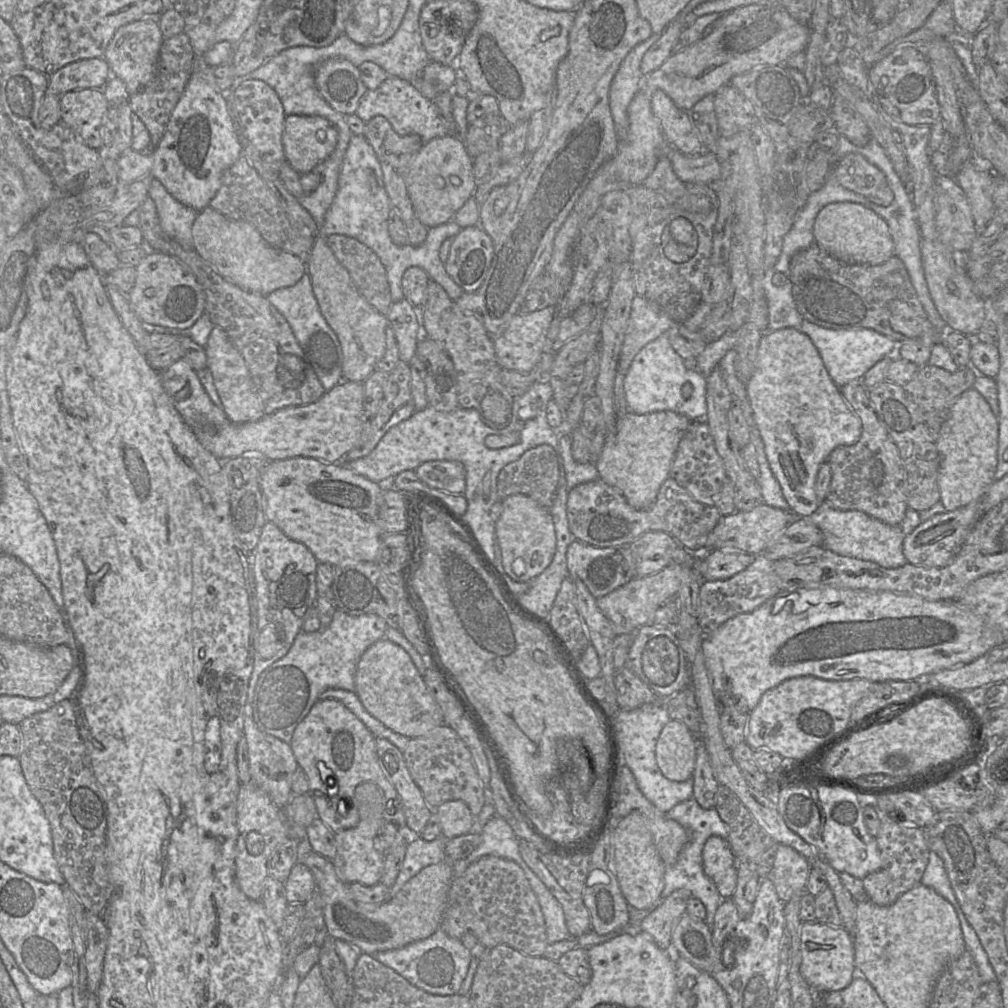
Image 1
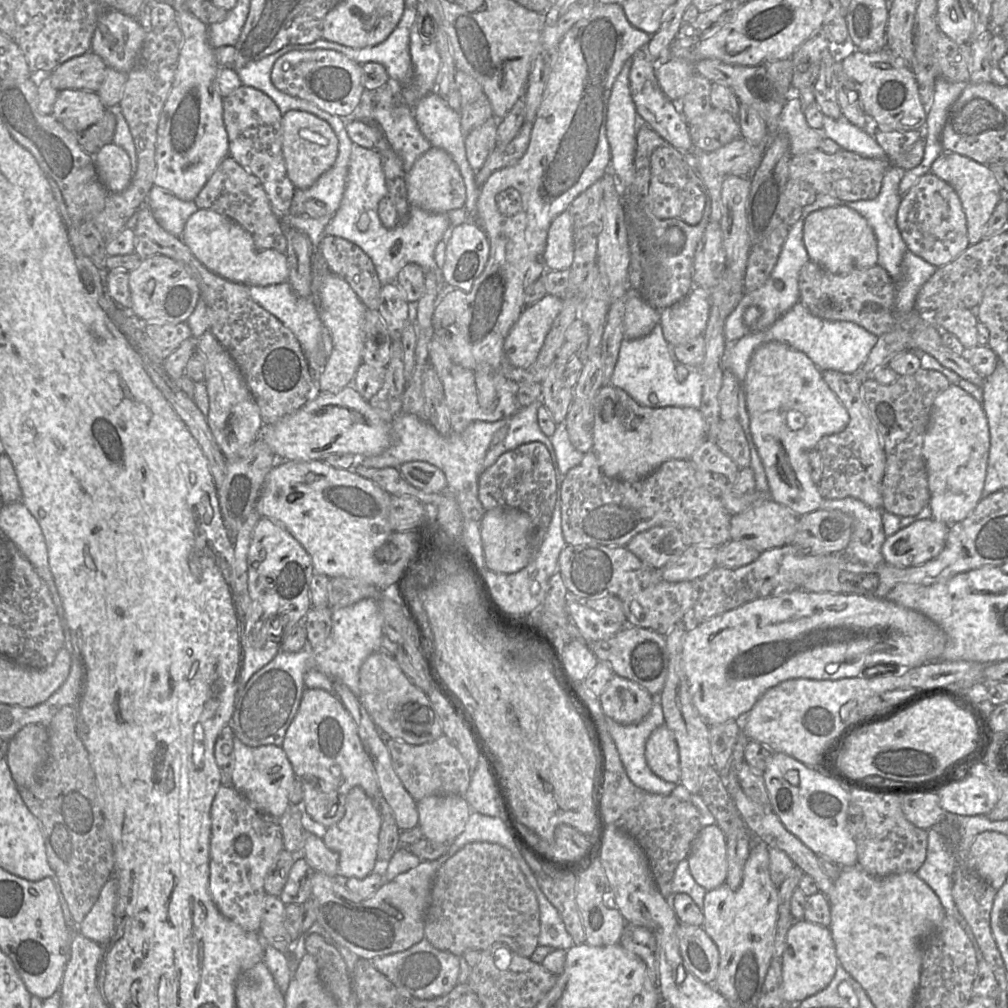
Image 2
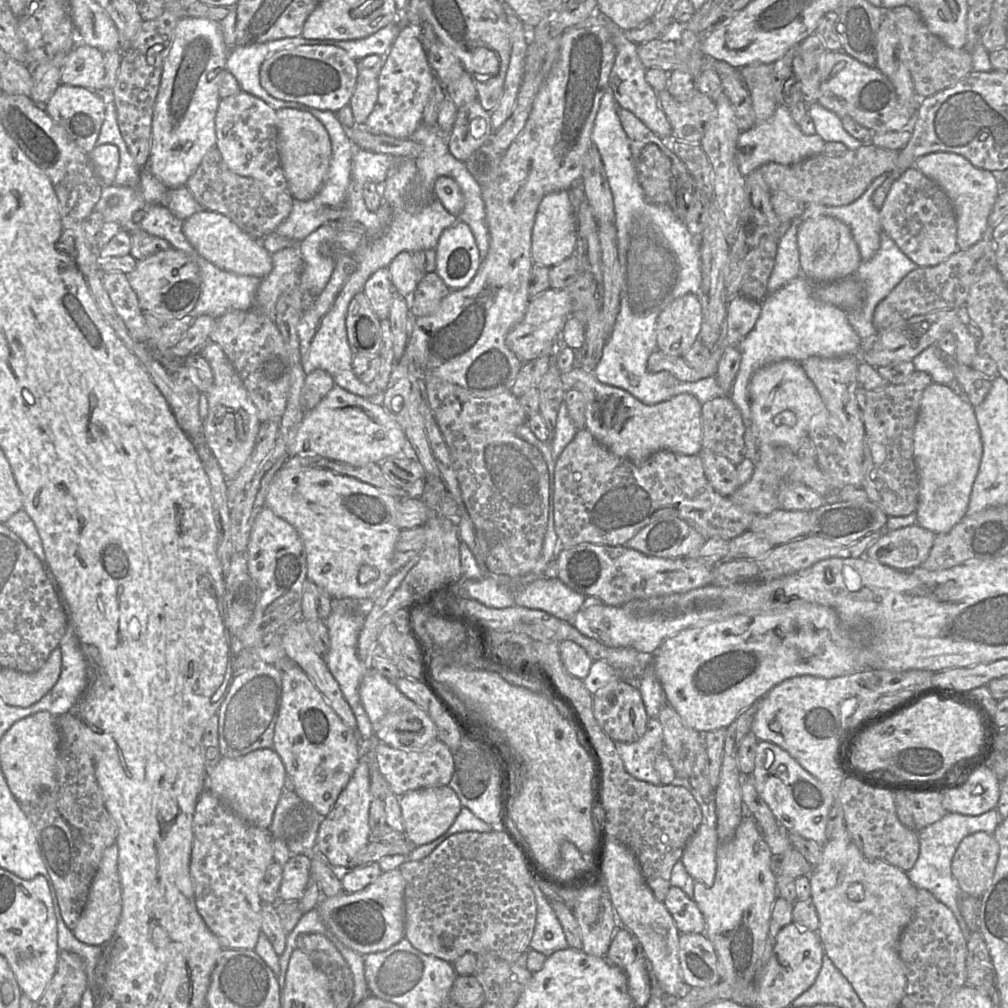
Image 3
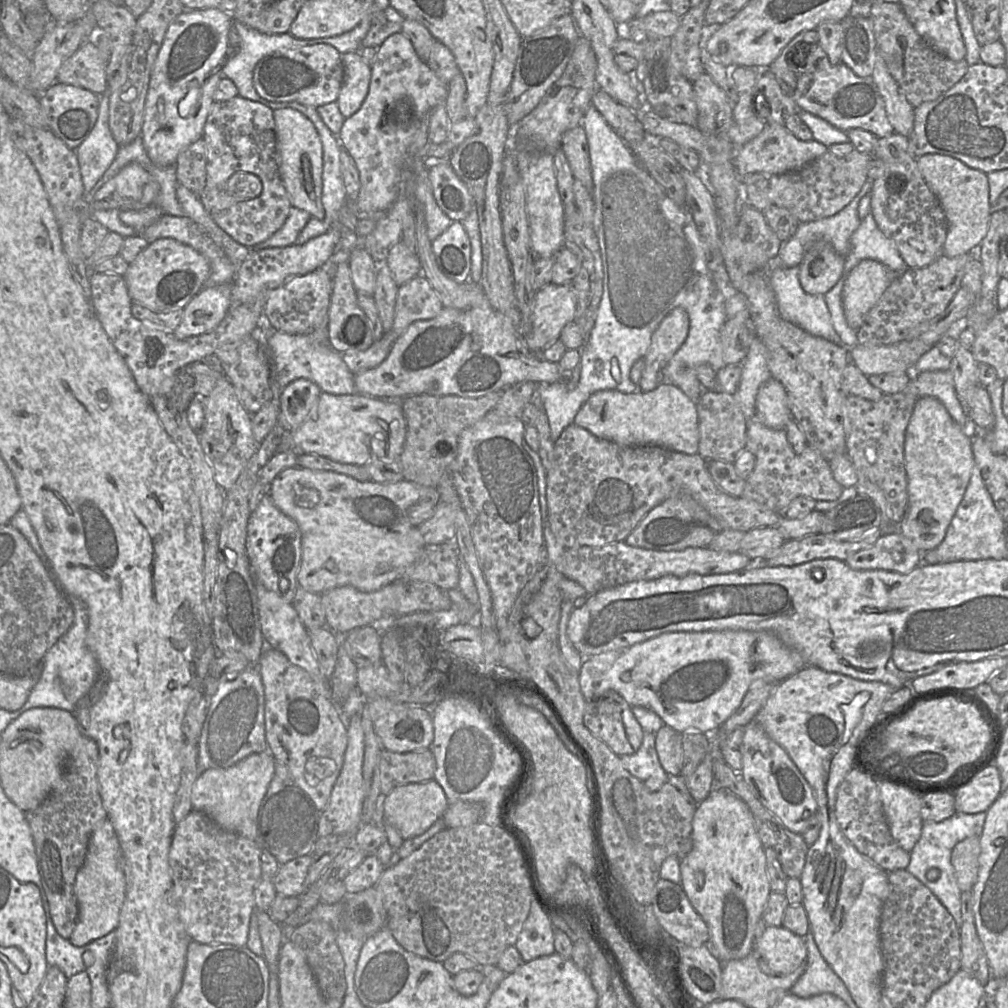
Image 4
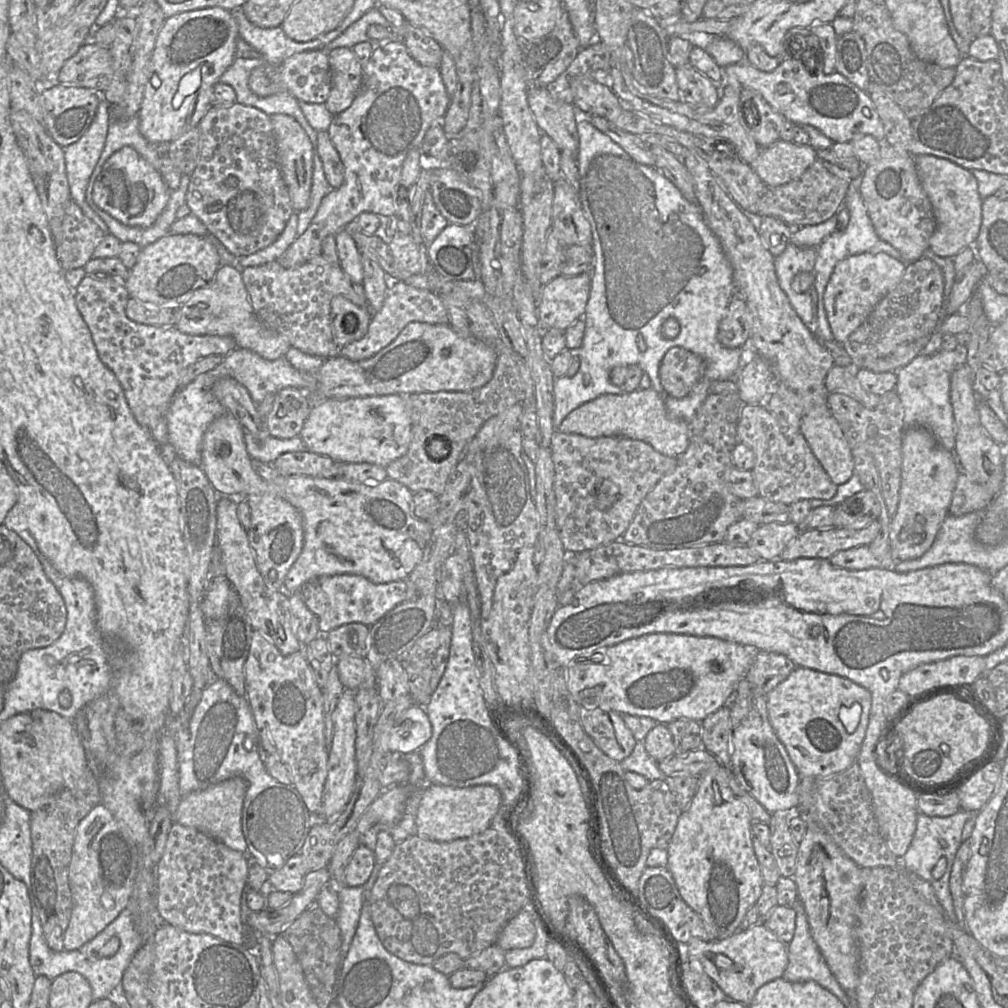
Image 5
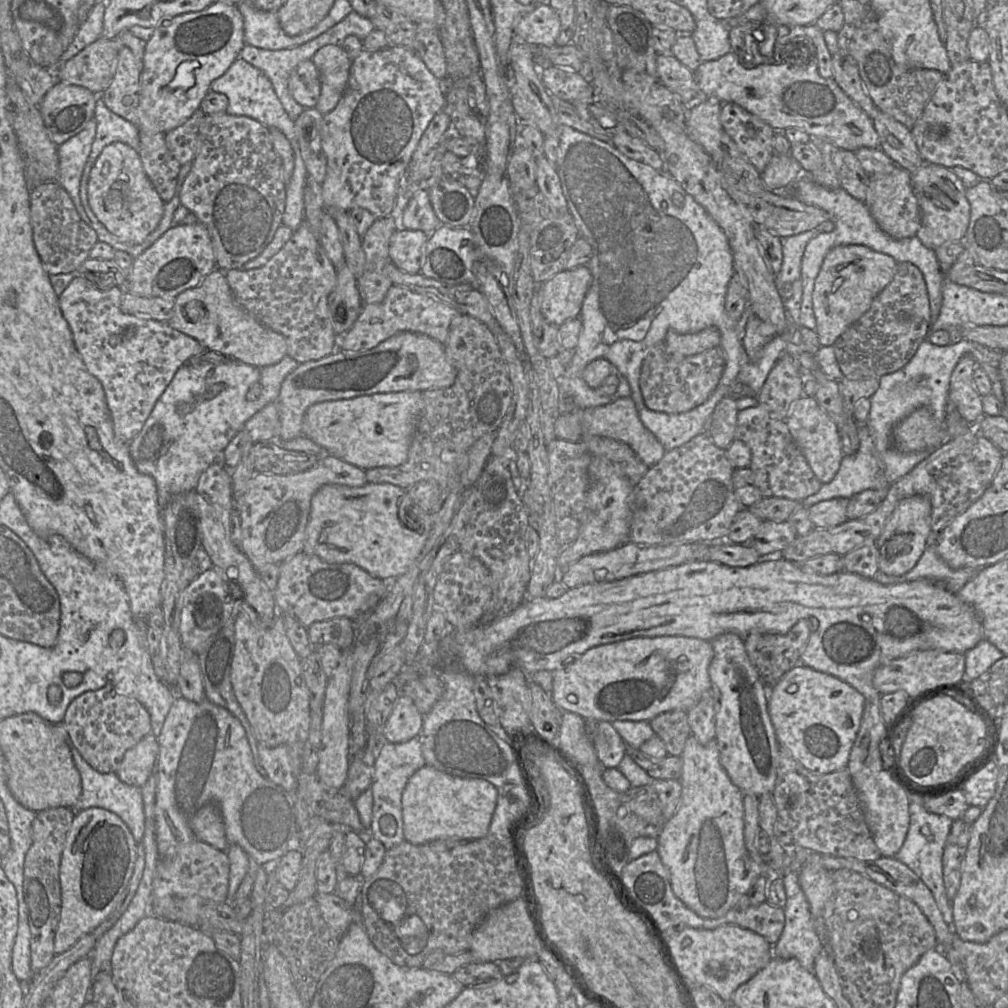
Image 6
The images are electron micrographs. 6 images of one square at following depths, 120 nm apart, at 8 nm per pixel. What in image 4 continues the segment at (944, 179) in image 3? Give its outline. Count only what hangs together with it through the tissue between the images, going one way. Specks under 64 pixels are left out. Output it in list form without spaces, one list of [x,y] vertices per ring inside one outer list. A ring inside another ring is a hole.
[[[925,154],[917,158],[918,168],[932,192],[937,196],[947,219],[948,231],[943,254],[957,257],[976,251],[986,237],[993,206],[989,201],[987,174],[968,167],[947,155]]]

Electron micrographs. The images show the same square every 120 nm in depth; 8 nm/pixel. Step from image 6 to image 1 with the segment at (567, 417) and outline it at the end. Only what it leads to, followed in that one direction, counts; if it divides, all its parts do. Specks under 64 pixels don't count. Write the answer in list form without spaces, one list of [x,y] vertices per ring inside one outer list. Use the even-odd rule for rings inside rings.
[[[630,411],[619,417],[614,432],[607,435],[601,454],[595,462],[599,478],[617,489],[635,509],[648,509],[655,502],[662,483],[670,476],[677,446],[690,423],[689,418],[673,411],[641,415]]]

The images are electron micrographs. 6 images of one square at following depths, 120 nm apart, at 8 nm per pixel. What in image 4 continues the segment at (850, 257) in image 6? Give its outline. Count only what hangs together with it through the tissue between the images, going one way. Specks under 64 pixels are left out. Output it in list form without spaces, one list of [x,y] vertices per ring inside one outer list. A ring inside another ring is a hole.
[[[864,259],[848,274],[842,291],[842,304],[848,325],[858,330],[870,309],[898,278],[884,264]]]

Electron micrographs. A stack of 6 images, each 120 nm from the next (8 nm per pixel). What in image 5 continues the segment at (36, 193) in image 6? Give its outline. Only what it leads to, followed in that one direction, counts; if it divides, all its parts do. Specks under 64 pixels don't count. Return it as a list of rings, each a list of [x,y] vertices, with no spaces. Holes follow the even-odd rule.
[[[72,199],[68,201],[61,225],[61,241],[55,244],[62,268],[65,271],[84,268],[93,258],[94,251],[104,236]]]

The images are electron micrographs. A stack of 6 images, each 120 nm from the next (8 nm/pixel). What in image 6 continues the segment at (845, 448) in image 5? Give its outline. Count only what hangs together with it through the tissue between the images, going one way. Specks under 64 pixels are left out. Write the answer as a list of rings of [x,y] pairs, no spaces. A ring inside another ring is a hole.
[[[802,396],[795,400],[790,405],[788,415],[784,421],[817,479],[822,484],[832,481],[844,456],[840,434],[836,424],[819,406],[814,396]]]

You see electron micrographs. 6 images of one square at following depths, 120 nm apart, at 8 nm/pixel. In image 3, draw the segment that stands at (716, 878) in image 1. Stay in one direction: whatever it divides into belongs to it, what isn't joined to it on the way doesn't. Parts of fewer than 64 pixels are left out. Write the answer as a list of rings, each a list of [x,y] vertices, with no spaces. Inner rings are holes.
[[[703,822],[689,839],[680,859],[694,881],[704,884],[707,888],[714,883],[719,844],[716,827]]]

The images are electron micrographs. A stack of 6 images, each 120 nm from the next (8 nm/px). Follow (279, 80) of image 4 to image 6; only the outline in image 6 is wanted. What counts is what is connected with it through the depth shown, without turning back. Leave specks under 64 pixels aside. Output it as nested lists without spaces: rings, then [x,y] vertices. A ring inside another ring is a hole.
[[[311,59],[298,64],[290,74],[289,89],[295,101],[305,108],[313,108],[321,93],[320,74]]]

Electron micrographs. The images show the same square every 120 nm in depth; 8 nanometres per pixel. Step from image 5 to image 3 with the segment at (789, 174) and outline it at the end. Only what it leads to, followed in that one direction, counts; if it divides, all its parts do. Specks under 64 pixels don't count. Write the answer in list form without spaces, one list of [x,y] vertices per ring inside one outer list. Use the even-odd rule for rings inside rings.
[[[778,105],[772,117],[742,131],[736,145],[736,159],[741,174],[749,176],[757,168],[767,163],[792,165],[806,158],[824,153],[824,140],[818,135],[805,135],[793,121],[789,107]]]

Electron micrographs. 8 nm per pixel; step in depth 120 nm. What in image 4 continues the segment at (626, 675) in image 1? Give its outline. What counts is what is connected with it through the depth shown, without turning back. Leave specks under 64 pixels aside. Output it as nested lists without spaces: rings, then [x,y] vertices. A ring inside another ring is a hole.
[[[614,690],[586,702],[584,724],[618,756],[636,753],[644,737],[632,706]]]

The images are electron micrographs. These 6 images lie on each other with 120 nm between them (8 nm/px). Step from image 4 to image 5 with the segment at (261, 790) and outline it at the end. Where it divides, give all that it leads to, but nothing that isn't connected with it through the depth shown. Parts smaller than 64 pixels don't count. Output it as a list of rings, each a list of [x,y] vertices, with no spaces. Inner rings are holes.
[[[233,777],[181,798],[175,821],[224,843],[232,850],[246,853],[247,843],[242,830],[242,809],[248,784],[242,777]]]

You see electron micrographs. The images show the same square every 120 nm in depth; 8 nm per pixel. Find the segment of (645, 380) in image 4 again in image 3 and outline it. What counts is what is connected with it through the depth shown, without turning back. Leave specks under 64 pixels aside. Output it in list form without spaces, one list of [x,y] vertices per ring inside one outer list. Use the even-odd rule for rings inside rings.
[[[694,294],[669,303],[657,320],[657,350],[669,356],[683,356],[699,338],[702,306]]]

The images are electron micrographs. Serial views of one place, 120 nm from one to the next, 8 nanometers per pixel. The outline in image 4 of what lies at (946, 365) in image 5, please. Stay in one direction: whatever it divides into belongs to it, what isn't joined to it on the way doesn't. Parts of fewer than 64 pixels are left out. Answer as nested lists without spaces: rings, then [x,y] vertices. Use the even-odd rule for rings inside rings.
[[[950,369],[948,371],[927,371],[919,374],[910,371],[909,375],[909,379],[914,380],[918,388],[918,399],[924,396],[937,398],[964,431],[969,431],[970,435],[976,432],[975,424],[965,414],[957,398],[953,374]]]

